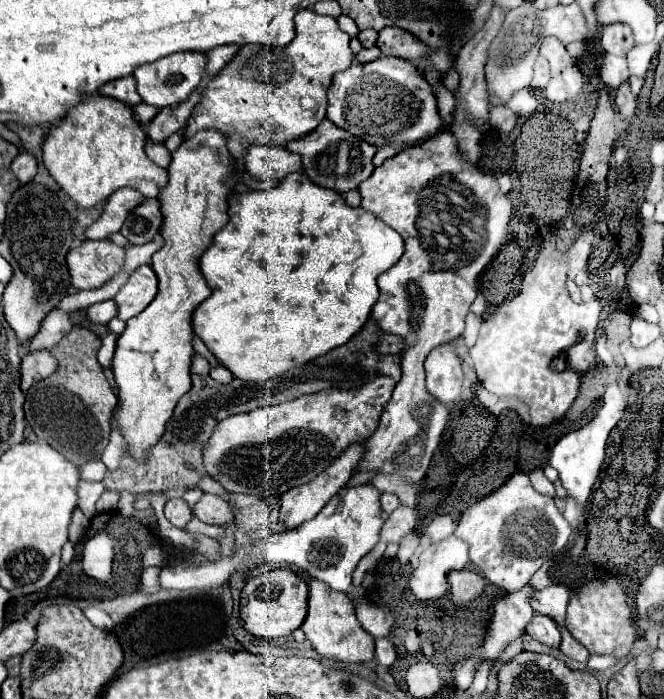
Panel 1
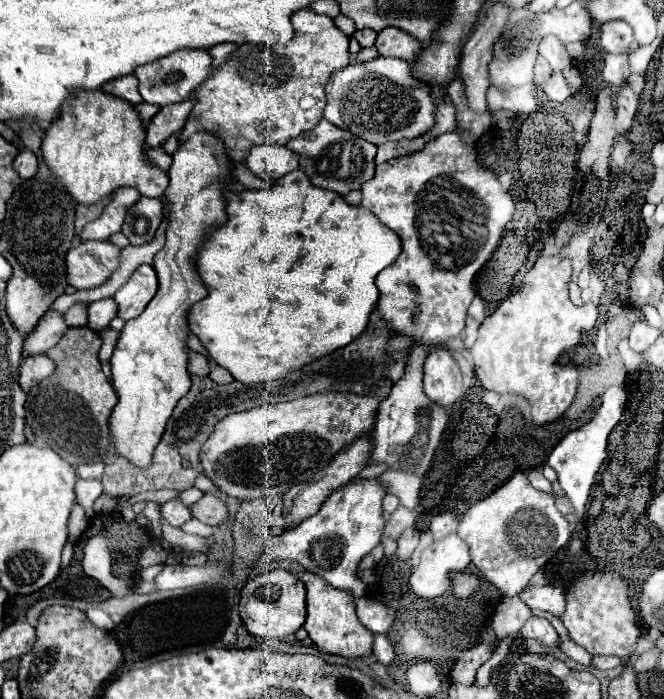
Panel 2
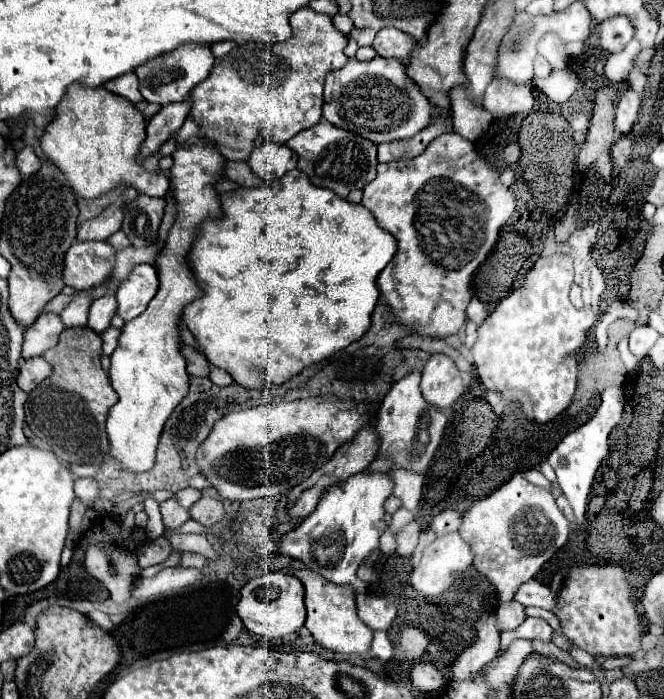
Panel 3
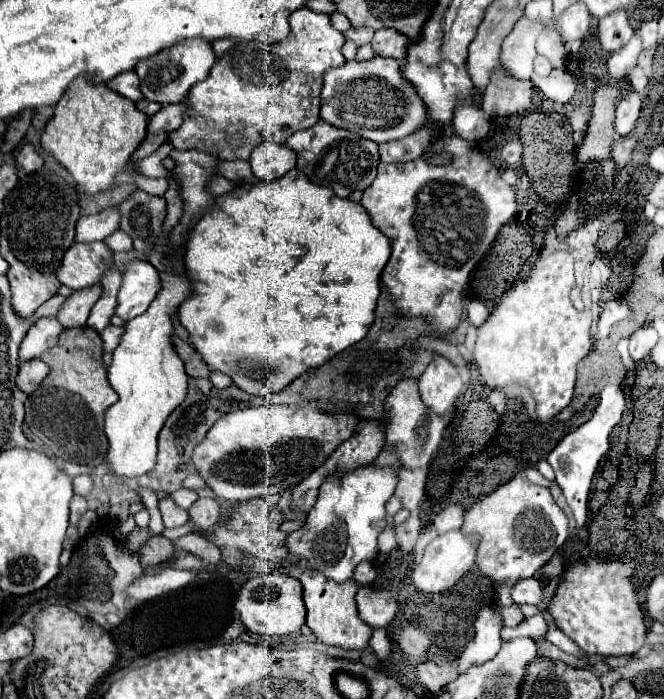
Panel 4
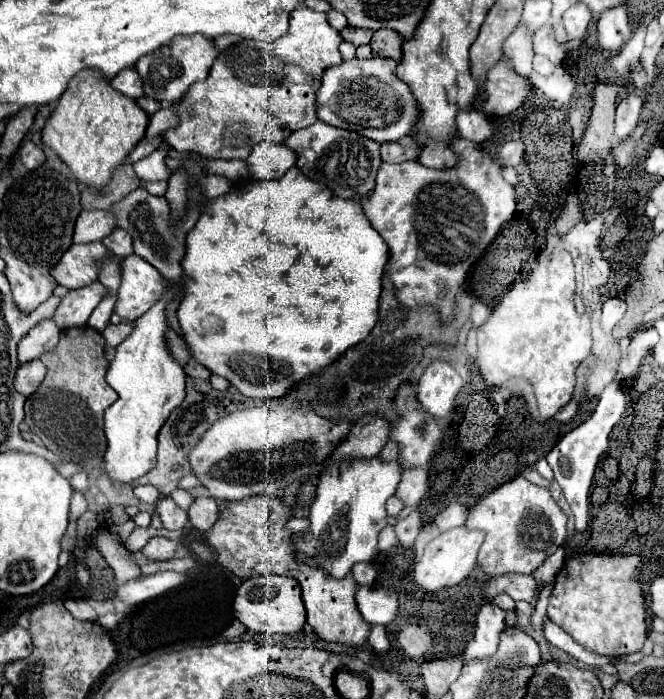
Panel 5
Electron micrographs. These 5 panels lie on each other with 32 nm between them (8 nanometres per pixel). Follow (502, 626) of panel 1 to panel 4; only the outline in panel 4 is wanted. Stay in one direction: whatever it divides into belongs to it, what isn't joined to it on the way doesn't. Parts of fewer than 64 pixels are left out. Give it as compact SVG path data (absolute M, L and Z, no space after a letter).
M514 604L514 606L508 606L508 608L502 608L502 618L504 618L504 626L514 628L514 626L518 626L522 622L524 616L522 616L518 604Z

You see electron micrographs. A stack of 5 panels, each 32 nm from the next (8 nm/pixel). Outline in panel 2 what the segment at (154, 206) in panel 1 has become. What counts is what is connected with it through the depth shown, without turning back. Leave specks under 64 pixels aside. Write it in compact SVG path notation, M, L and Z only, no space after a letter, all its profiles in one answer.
M140 196L140 200L128 208L122 232L130 240L130 244L142 246L154 238L162 222L162 206L164 204L160 198Z

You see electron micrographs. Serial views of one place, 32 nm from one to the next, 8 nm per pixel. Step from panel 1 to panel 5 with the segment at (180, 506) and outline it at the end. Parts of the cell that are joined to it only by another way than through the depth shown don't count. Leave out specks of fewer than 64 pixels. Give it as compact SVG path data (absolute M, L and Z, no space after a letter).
M168 496L156 502L156 512L162 520L162 528L166 530L180 530L188 522L188 514L178 504L174 504Z

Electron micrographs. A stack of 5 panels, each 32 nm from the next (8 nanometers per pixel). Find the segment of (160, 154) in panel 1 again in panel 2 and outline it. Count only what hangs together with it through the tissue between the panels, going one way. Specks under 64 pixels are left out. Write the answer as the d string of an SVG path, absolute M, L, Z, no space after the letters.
M154 148L154 150L150 150L150 152L148 152L148 158L154 160L156 166L158 166L160 170L164 170L164 172L166 172L166 170L170 168L170 164L172 164L172 158L170 158L162 148Z

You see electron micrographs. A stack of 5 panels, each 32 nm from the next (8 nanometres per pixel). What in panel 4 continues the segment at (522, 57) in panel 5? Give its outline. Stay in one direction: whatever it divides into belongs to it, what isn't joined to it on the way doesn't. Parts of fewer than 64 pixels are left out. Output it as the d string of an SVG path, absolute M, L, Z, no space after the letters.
M520 18L514 30L506 36L502 44L502 66L516 78L530 80L532 76L532 60L536 56L534 40L538 30L546 28L546 24L532 24L530 20Z

